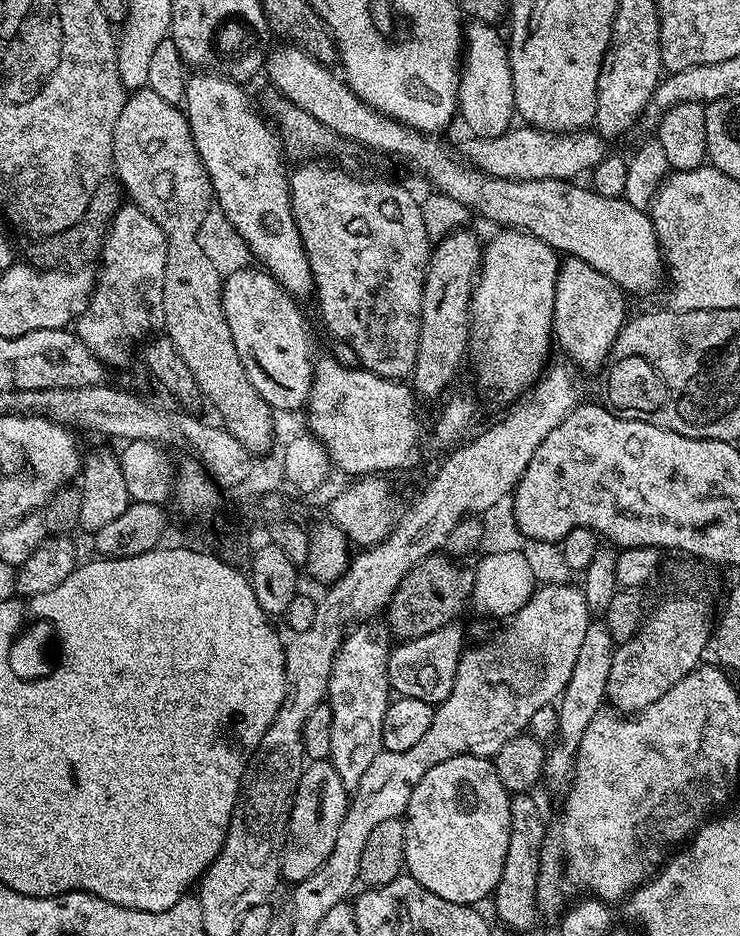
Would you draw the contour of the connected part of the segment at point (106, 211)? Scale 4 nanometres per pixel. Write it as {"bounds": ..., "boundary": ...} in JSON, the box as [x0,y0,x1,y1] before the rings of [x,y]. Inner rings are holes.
{"bounds":[27,182,122,270],"boundary":[[[105,182],[94,190],[94,198],[90,198],[90,206],[86,206],[86,214],[74,226],[62,230],[53,236],[36,238],[28,248],[27,263],[34,268],[58,268],[61,270],[84,270],[89,267],[91,260],[95,261],[104,246],[108,236],[108,225],[112,223],[114,214],[122,203],[122,188],[119,183]],[[121,196],[121,197],[120,197]]]}

